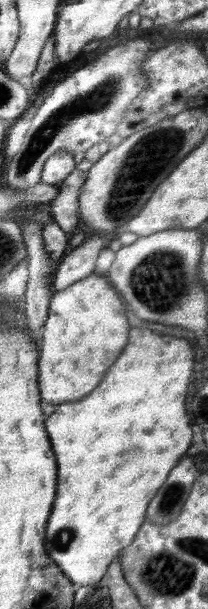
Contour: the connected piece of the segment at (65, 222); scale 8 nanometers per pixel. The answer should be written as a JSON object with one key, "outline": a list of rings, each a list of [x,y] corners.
{"outline":[[[73,169],[59,186],[59,194],[57,198],[50,203],[52,219],[61,227],[64,234],[71,236],[76,230],[78,224],[79,203],[78,196],[80,188],[83,186],[85,179],[88,177],[87,171]]]}

